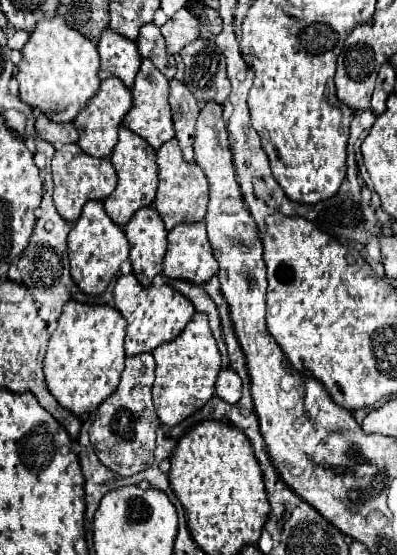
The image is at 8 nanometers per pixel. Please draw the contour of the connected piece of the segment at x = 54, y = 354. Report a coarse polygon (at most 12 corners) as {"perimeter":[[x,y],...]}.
{"perimeter":[[65,305],[43,361],[47,389],[79,417],[113,395],[127,321]]}

